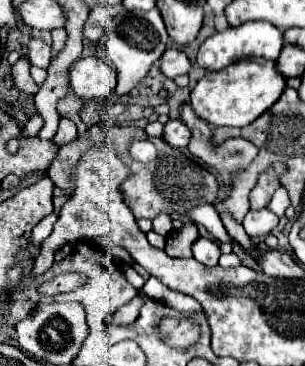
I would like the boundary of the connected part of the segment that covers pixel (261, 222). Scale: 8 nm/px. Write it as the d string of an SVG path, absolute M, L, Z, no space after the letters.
M263 208L263 210L251 210L245 216L245 220L243 220L243 228L245 228L245 232L249 236L255 238L255 236L269 234L277 226L277 222L279 222L279 218L271 210L267 210L267 208Z

